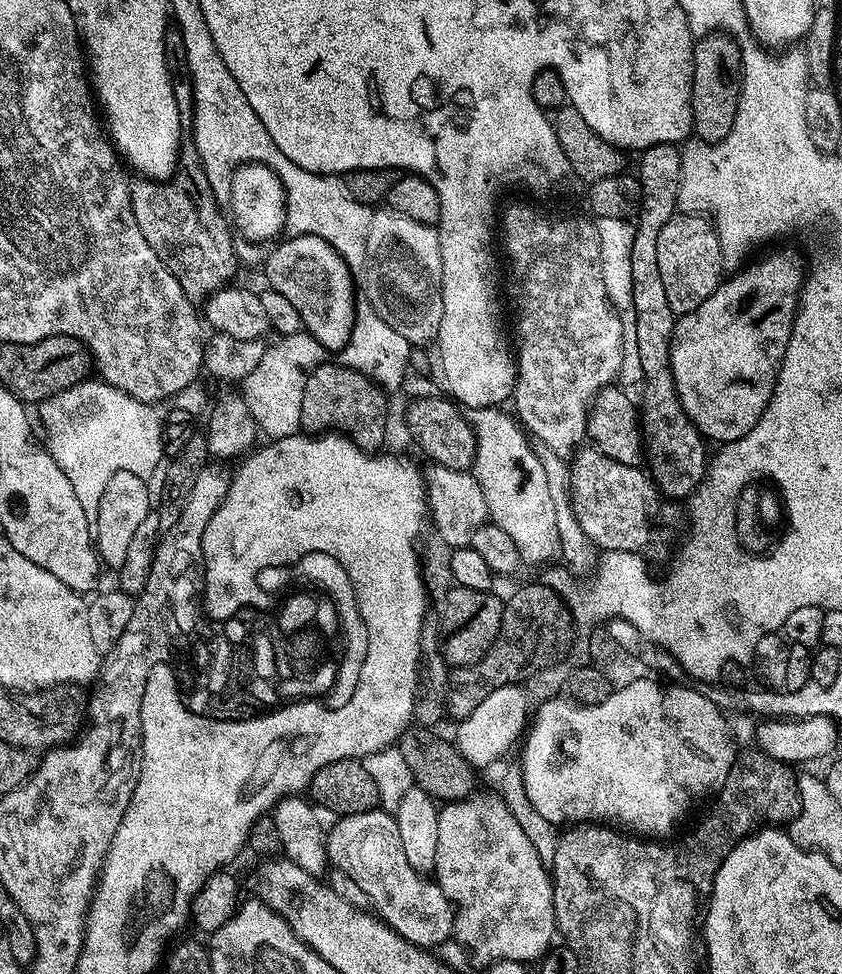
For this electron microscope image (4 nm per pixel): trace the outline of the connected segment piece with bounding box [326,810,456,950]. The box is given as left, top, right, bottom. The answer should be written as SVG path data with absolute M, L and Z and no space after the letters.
M373 810L362 814L350 814L341 816L337 825L326 833L328 859L335 868L345 871L354 882L361 886L369 896L371 903L382 913L382 919L390 925L394 931L406 942L417 944L425 950L439 949L441 944L453 939L456 927L456 913L451 900L446 898L444 891L435 879L425 878L416 872L406 859L405 851L402 850L401 839L398 834L398 822L395 815L383 810Z

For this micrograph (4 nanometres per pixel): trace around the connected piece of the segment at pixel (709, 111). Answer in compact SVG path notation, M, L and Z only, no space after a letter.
M711 34L697 39L692 49L692 130L695 139L702 140L706 144L717 144L730 134L736 117L736 102L740 99L740 85L742 83L742 56L736 48L727 40L724 34Z

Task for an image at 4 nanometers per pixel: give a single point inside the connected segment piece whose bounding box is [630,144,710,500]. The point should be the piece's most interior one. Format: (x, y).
(676, 450)

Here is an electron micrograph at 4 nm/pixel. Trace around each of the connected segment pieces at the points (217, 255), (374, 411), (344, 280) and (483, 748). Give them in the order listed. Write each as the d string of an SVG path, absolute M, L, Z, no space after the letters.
M191 142L181 147L178 167L171 179L133 179L130 202L134 222L138 222L142 238L150 242L150 250L158 254L158 258L168 267L170 274L178 278L182 290L193 301L203 301L231 281L228 279L235 274L238 265L238 248L235 243L232 245L233 233L229 221L225 213L224 216L220 213L221 205L200 167L198 150Z
M339 362L319 364L308 375L306 390L302 390L300 426L308 434L328 434L335 430L346 434L362 451L379 453L388 428L389 393L366 374Z
M292 236L287 239L281 239L275 245L277 248L264 260L267 287L282 294L282 298L294 305L294 310L298 310L300 315L303 331L314 337L322 347L326 350L344 348L356 321L358 288L352 285L353 269L348 267L334 246L322 238Z
M520 684L500 686L474 710L473 714L457 723L453 743L472 766L478 770L494 763L523 737L530 720L528 696Z

